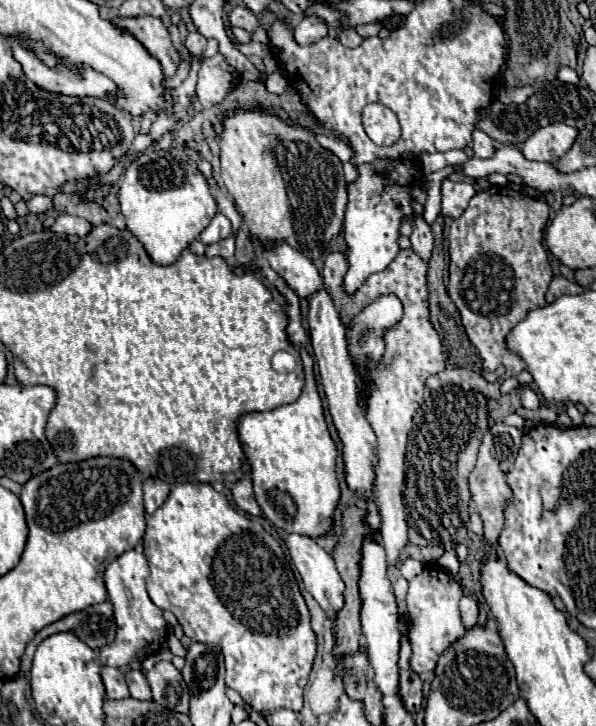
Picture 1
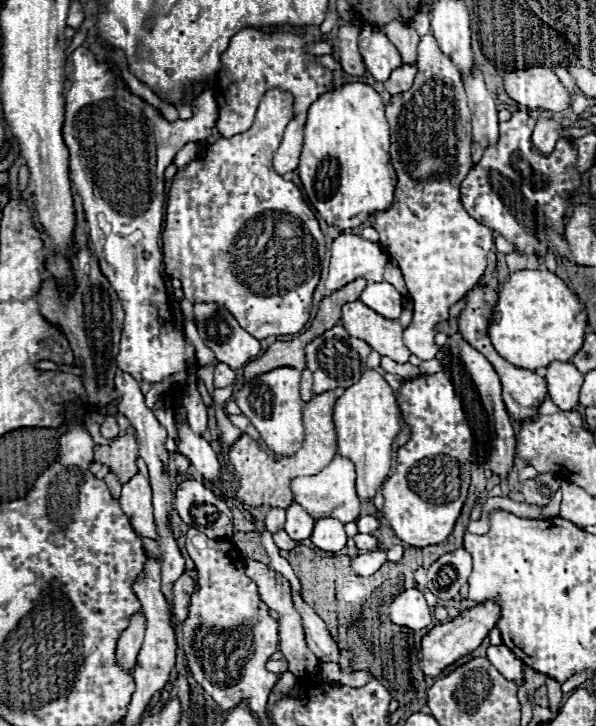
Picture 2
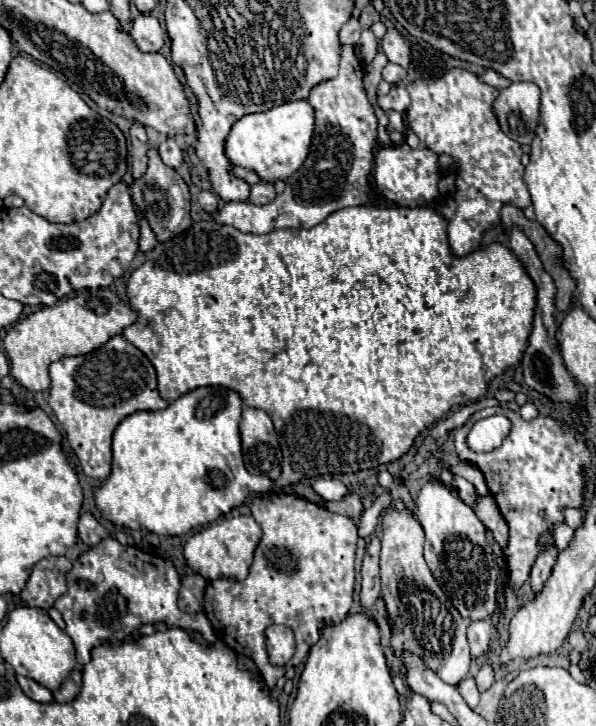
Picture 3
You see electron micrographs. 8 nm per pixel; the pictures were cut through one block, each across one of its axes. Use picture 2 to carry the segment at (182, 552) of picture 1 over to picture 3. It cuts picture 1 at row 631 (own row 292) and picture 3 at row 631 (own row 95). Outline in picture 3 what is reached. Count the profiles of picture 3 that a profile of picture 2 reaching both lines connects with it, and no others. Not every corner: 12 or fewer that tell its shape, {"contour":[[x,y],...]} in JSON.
{"contour":[[268,626],[264,636],[272,664],[284,666],[294,654],[294,634]]}

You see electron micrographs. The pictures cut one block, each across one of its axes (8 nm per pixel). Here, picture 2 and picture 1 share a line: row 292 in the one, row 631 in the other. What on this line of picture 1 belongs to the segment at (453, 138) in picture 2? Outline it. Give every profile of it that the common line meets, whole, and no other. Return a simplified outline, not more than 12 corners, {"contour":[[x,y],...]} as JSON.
{"contour":[[442,568],[410,580],[410,668],[420,676],[466,634],[460,584]]}

